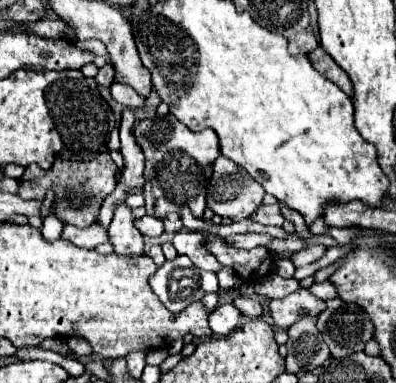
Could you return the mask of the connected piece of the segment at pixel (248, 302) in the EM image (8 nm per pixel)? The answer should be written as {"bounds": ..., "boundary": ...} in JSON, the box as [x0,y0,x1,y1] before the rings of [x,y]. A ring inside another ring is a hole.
{"bounds":[234,295,262,317],"boundary":[[[236,295],[234,305],[240,309],[240,313],[244,313],[246,317],[258,317],[262,315],[262,305],[258,299],[254,297],[246,297],[246,295]]]}

